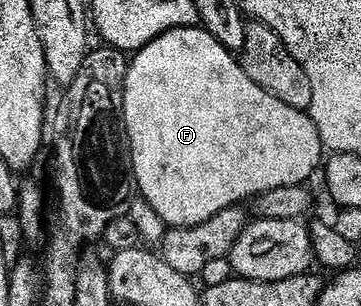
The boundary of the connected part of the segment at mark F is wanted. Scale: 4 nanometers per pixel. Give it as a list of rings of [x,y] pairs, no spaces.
[[[189,27],[187,29],[171,29],[163,33],[158,39],[154,39],[144,49],[136,50],[131,58],[132,66],[128,74],[123,74],[122,84],[124,87],[124,126],[128,128],[128,145],[132,149],[130,158],[130,169],[133,169],[134,180],[139,196],[151,205],[164,220],[168,227],[173,230],[190,229],[196,225],[204,224],[220,211],[232,206],[239,206],[247,197],[259,198],[271,189],[290,188],[292,186],[303,186],[312,177],[316,168],[321,168],[326,157],[324,142],[318,127],[312,122],[311,116],[303,109],[295,109],[282,99],[274,99],[270,91],[258,87],[250,75],[246,75],[243,64],[238,60],[233,50],[222,47],[214,35],[210,35],[203,27]]]

